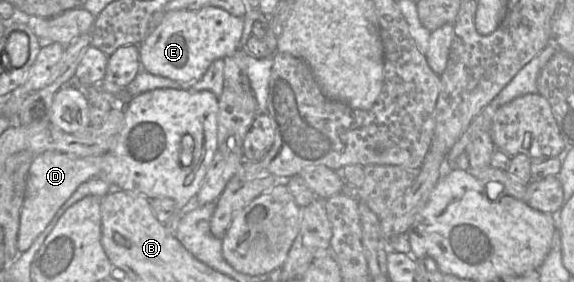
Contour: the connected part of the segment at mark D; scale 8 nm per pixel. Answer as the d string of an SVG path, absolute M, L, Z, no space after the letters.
M161 88L142 93L132 98L124 109L125 122L113 147L100 156L76 157L54 151L46 151L33 160L26 184L25 199L20 213L17 239L19 252L24 252L45 230L62 205L84 182L99 178L111 186L139 194L148 199L166 197L173 199L178 212L163 223L166 231L175 234L182 218L183 208L200 190L204 177L214 159L218 147L218 98L209 90Z

